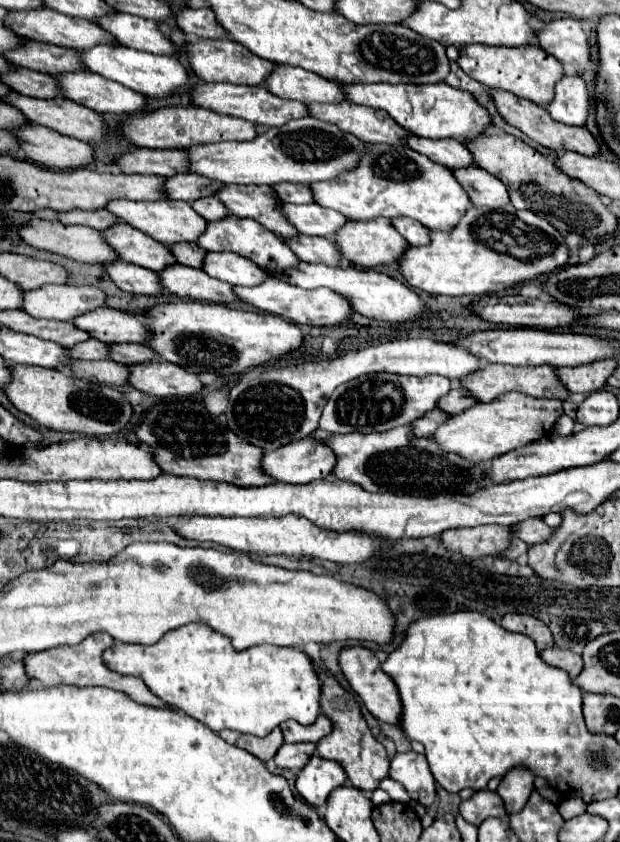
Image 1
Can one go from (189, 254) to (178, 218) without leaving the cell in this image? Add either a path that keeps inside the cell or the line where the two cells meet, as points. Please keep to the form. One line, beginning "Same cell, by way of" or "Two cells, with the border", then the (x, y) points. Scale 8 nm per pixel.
Two cells, with the border (169, 246), (183, 242), (197, 243)

